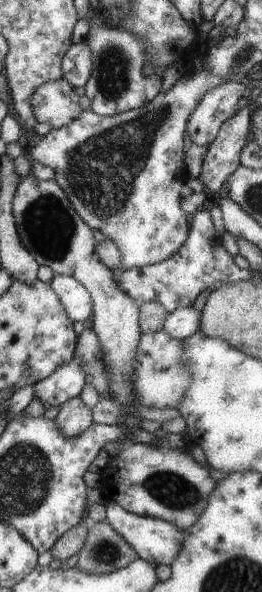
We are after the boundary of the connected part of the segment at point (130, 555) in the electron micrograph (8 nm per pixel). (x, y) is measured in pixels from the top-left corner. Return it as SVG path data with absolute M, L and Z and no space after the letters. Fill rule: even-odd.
M104 520L88 528L82 548L76 554L75 567L90 574L110 574L128 566L139 556L120 534L116 534Z

